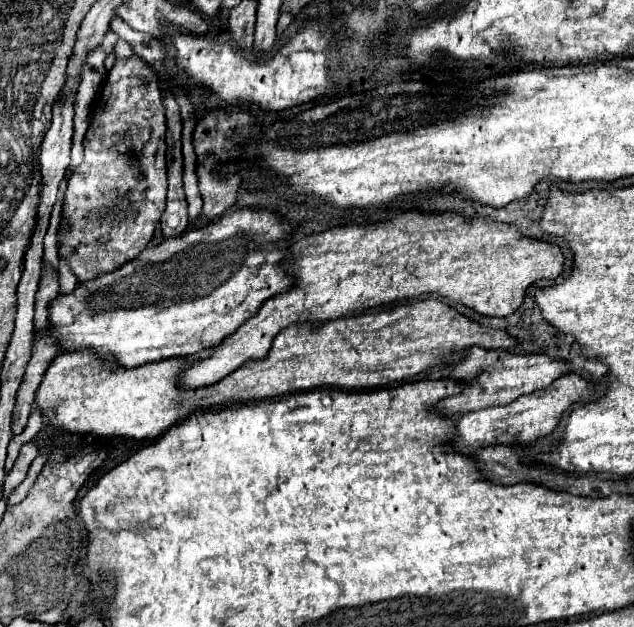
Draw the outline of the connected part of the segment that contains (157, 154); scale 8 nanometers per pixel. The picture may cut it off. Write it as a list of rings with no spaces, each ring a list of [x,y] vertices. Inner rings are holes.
[[[130,56],[130,58],[116,58],[112,70],[108,72],[108,78],[102,86],[102,92],[99,98],[104,98],[99,102],[95,103],[92,108],[92,118],[90,121],[90,126],[86,132],[85,138],[83,140],[84,147],[84,162],[72,172],[70,180],[68,180],[68,190],[66,190],[66,202],[64,202],[64,216],[68,218],[68,234],[60,236],[58,238],[58,252],[60,256],[66,258],[70,270],[76,274],[76,280],[78,282],[88,282],[100,274],[108,274],[108,272],[116,272],[122,264],[138,258],[138,254],[150,244],[152,240],[152,234],[154,234],[154,226],[156,222],[160,220],[162,216],[162,206],[166,202],[166,118],[164,118],[164,106],[162,106],[162,92],[160,92],[160,86],[158,86],[158,78],[154,74],[154,70],[140,58],[140,56]],[[102,118],[110,118],[110,122],[118,122],[118,146],[116,146],[116,130],[110,126],[110,124],[104,124]],[[122,134],[128,134],[130,140],[132,140],[132,146],[134,150],[140,154],[140,162],[142,162],[142,168],[144,168],[144,178],[142,180],[134,180],[134,176],[126,176],[124,174],[124,168],[122,168]]]

